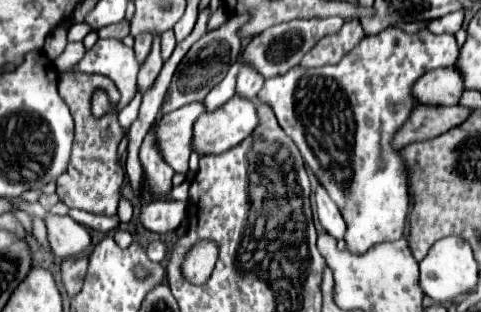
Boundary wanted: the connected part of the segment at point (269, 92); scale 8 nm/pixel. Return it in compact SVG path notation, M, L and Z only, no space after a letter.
M389 26L379 34L365 36L339 64L321 66L313 72L311 68L295 66L287 74L265 80L259 100L267 102L275 110L279 126L293 138L305 164L339 206L347 224L345 244L351 254L363 254L379 242L395 242L403 238L409 212L409 192L407 176L399 152L391 148L391 138L415 108L415 100L411 98L413 82L423 76L423 72L453 66L457 56L459 46L453 34L437 36L423 28L409 34L401 28Z

